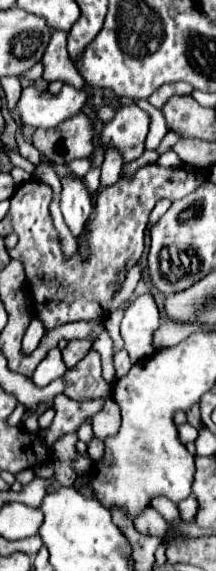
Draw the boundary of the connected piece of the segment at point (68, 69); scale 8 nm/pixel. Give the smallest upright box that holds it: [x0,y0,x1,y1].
[41,30,85,88]

